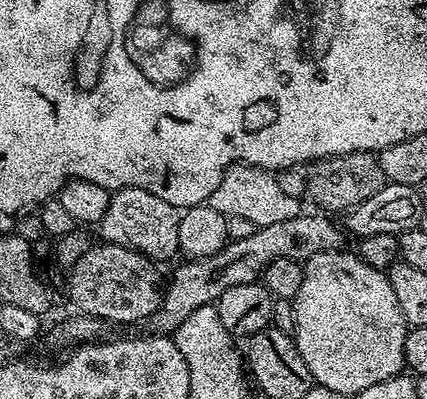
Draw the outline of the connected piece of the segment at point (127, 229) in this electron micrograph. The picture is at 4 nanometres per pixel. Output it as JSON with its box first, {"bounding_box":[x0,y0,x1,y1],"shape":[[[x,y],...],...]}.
{"bounding_box":[97,187,180,261],"shape":[[[122,187],[114,192],[109,201],[109,209],[97,224],[98,238],[104,243],[116,243],[122,247],[133,249],[152,261],[171,259],[180,254],[179,228],[180,208],[169,205],[169,201],[161,201],[149,189]]]}

